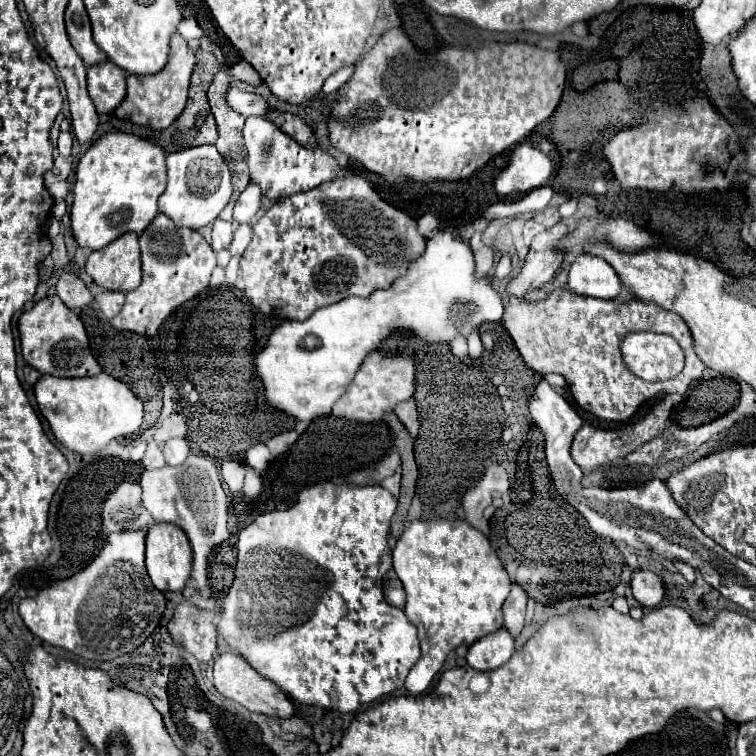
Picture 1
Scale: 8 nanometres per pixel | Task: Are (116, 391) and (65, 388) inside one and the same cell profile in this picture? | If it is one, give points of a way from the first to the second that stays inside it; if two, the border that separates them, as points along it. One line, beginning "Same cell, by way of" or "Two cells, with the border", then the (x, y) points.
Same cell, by way of (78, 394)

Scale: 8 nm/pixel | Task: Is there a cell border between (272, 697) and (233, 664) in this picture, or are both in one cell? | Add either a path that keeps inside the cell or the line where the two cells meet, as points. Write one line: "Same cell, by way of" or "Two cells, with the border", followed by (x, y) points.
Same cell, by way of (248, 689)

